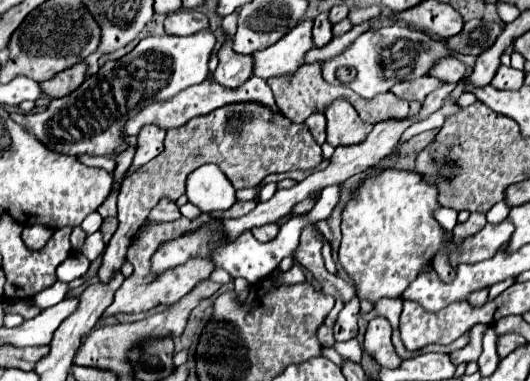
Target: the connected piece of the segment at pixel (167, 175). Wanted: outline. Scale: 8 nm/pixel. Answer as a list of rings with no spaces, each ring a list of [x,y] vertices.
[[[256,101],[230,103],[208,115],[188,121],[180,129],[170,129],[166,133],[164,151],[122,181],[118,195],[120,225],[102,255],[102,265],[98,271],[100,281],[108,281],[108,277],[112,277],[112,269],[122,267],[130,239],[142,227],[152,207],[162,197],[176,201],[180,195],[184,195],[188,173],[200,165],[216,163],[236,189],[248,189],[256,187],[268,173],[316,169],[320,161],[320,145],[314,141],[312,133],[308,133],[306,125],[298,125],[284,117],[280,111],[272,111]]]

